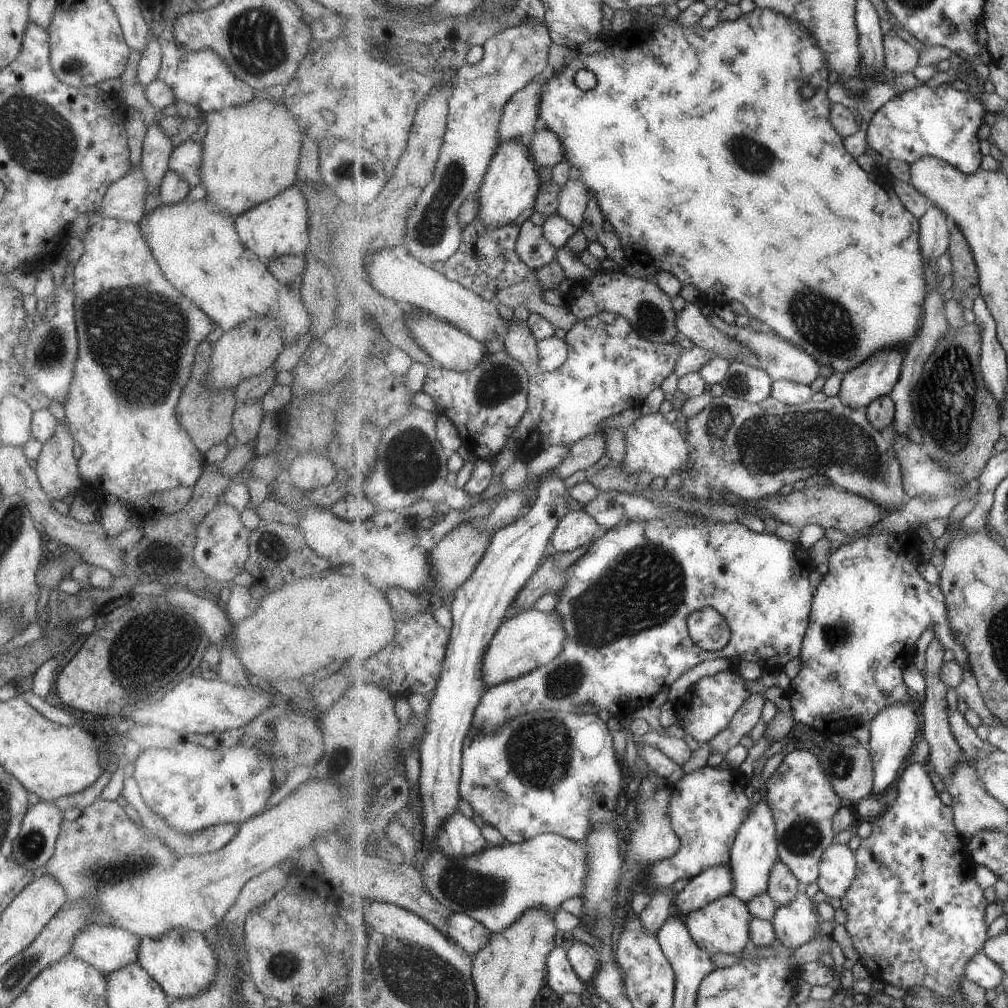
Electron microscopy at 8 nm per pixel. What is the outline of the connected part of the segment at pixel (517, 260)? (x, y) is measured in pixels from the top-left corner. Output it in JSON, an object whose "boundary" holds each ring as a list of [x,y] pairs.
{"boundary":[[[482,217],[476,218],[465,228],[461,249],[446,262],[446,276],[486,300],[492,300],[500,291],[526,279],[531,271],[528,263],[517,251],[520,235],[521,226],[516,223],[499,227],[488,226]]]}

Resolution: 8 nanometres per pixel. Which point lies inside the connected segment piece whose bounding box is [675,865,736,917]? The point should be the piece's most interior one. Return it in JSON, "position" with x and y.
{"position":[719,881]}

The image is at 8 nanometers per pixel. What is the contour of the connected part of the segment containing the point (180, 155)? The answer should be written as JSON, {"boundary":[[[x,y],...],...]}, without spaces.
{"boundary":[[[192,139],[181,141],[171,152],[169,169],[175,170],[193,188],[202,184],[202,159],[203,141],[196,142]]]}

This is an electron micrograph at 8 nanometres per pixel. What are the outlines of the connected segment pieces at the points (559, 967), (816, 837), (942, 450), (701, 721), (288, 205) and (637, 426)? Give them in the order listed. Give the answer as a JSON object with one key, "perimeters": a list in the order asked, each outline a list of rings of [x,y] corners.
{"perimeters":[[[[558,947],[549,956],[548,990],[555,991],[560,995],[576,993],[587,995],[591,986],[580,978],[569,957],[569,950]]],[[[794,749],[785,755],[767,782],[767,800],[777,818],[781,860],[798,875],[803,886],[818,882],[824,854],[834,844],[835,818],[844,802],[816,753]]],[[[969,322],[964,328],[952,326],[926,363],[924,378],[920,380],[920,386],[916,387],[914,393],[916,422],[920,426],[929,455],[945,469],[961,473],[966,481],[981,476],[994,458],[996,444],[1002,438],[1002,403],[990,392],[983,370],[984,337],[978,323]]],[[[726,669],[715,675],[702,677],[690,686],[687,693],[675,703],[678,722],[700,744],[713,741],[732,724],[734,717],[752,695],[746,679],[739,672]]],[[[298,184],[290,185],[278,196],[269,198],[235,219],[235,227],[242,244],[258,255],[267,264],[282,255],[297,255],[308,252],[309,214],[307,200]]],[[[662,412],[648,413],[642,416],[626,430],[626,456],[619,464],[622,465],[631,475],[642,470],[651,472],[654,478],[663,477],[665,480],[672,474],[679,473],[679,470],[685,470],[692,462],[691,448],[686,435],[682,434],[679,423],[670,422]]]]}

